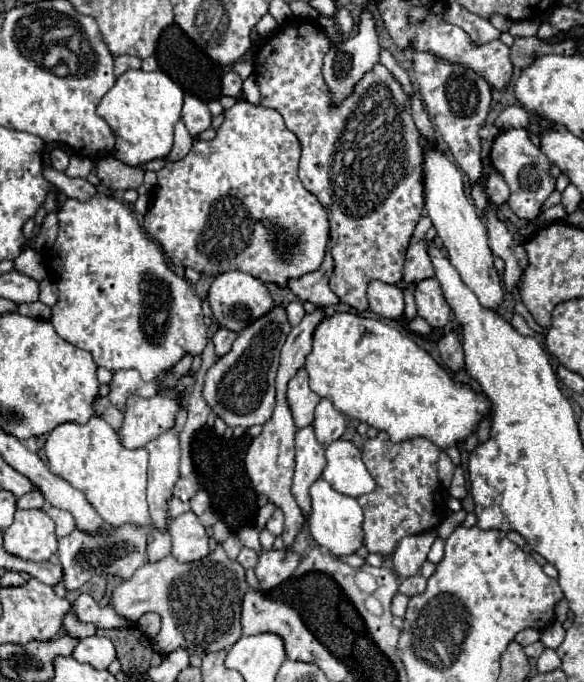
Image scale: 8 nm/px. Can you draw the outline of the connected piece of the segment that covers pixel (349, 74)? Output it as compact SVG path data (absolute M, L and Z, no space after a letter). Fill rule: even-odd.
M364 6L360 12L360 18L358 18L356 34L338 46L332 46L330 52L324 56L322 74L324 74L324 82L330 90L330 102L334 102L334 106L340 106L346 98L350 98L350 94L354 94L354 86L362 80L362 74L370 72L378 64L378 56L380 56L380 44L378 44L374 14L372 14L370 6Z

